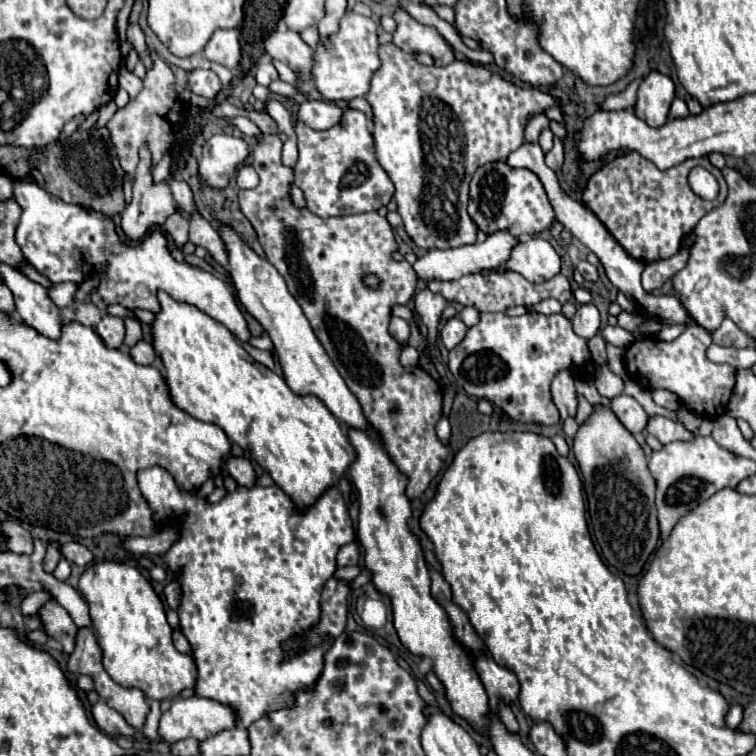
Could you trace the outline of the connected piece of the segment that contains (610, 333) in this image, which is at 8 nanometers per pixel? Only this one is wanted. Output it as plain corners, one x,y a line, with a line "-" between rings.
607,325
607,327
601,331
601,335
603,335
603,339
605,339
607,343
611,343
611,345
615,345
615,347
627,347
627,345
631,345
631,343
635,341
635,337
633,337
629,331
625,331
625,329
621,329
621,327
611,327
611,325

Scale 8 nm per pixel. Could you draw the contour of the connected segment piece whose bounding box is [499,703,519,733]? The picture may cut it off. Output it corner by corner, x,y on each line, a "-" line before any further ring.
499,705
499,713
501,713
501,721
503,721
503,725
505,725
505,729
509,731
509,733
517,733
519,731
519,725
517,725
517,719
515,719
515,715
513,715
513,711
507,707
507,705

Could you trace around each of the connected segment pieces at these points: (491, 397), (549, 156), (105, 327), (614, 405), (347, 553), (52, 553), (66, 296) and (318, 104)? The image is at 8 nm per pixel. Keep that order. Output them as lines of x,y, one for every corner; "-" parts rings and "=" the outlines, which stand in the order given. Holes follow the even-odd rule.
481,313
477,325
467,329
465,339
449,351
447,367
455,379
455,385
465,389
471,397
481,397
503,409
511,419
521,423
553,425
559,421
549,393
549,385
559,369
583,367
591,359
587,341
575,335
571,321
559,315
525,313
521,317
509,317
505,313
-
481,351
493,351
507,365
507,375
493,385
481,385
=
561,139
553,145
553,149
549,153
545,153
545,163
551,169
561,169
561,165
563,165
563,145
561,145
=
103,315
103,319
99,321
99,325
95,327
99,337
105,341
107,347
111,349
119,349
123,345
125,339
125,325
121,317
113,317
113,315
=
621,393
611,399
611,409
619,417
619,421
635,435
647,427
647,413
645,409
629,395
=
353,541
353,543
347,543
339,549
339,555
337,555
337,565
339,567
345,567
345,565
357,565
359,561
359,545
=
49,545
47,547
47,555
43,559
43,569
47,569
47,573
53,573
53,569
57,567
61,559
61,553
59,553
59,545
=
59,283
59,285
51,285
47,289
51,301
57,307
69,307
73,303
73,299
75,299
75,291
77,291
75,283
=
307,101
307,103
299,105
297,121
305,123
307,127
311,127
315,131
325,131
339,123
341,113
343,113
343,109
339,109
337,105
333,105
329,101

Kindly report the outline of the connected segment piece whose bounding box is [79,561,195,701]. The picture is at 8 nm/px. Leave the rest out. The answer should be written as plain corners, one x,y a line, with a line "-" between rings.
115,561
95,565
81,575
79,591
89,603
91,625
97,635
97,645
103,653
103,667
113,681
117,681
123,687
141,689
147,699
155,701
173,699
181,693
181,689
195,685
195,661
191,655
183,655
173,647
171,627
165,619
165,607
157,593
153,591
151,583
137,569

